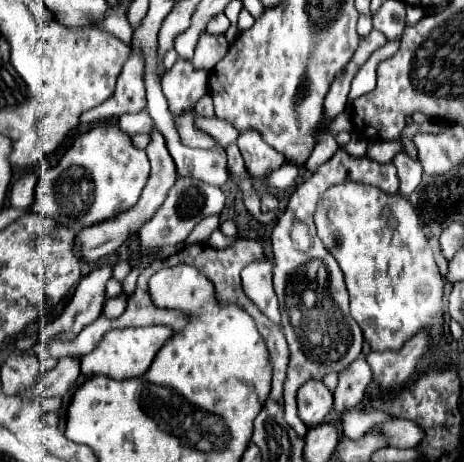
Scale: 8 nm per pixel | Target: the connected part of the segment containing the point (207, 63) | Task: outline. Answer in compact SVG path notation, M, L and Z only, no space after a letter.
M203 32L195 46L195 56L193 56L191 64L197 70L211 72L213 66L227 54L227 48L229 48L229 44L225 42L225 36L213 36L213 34Z

